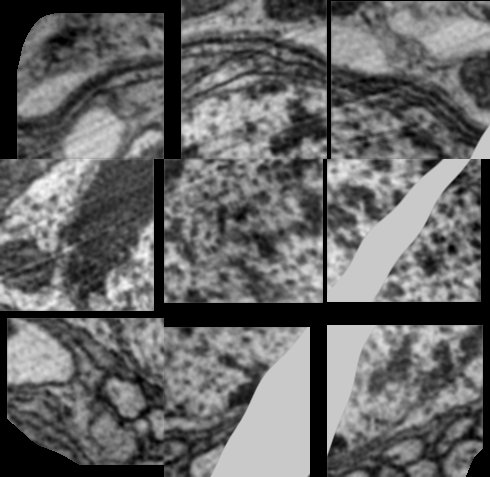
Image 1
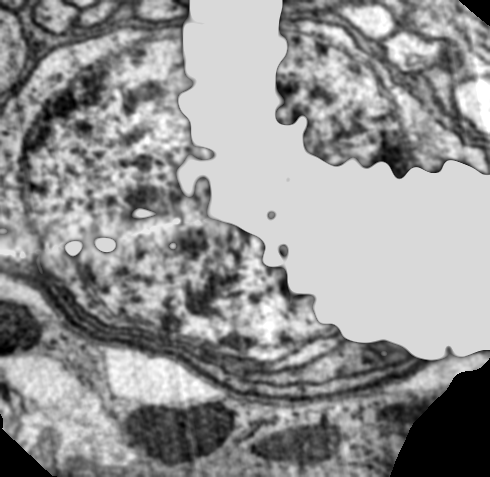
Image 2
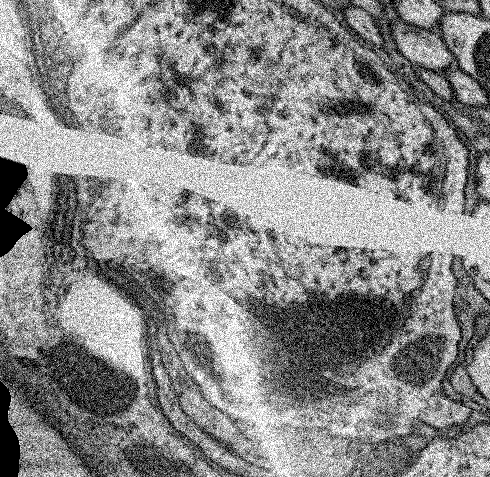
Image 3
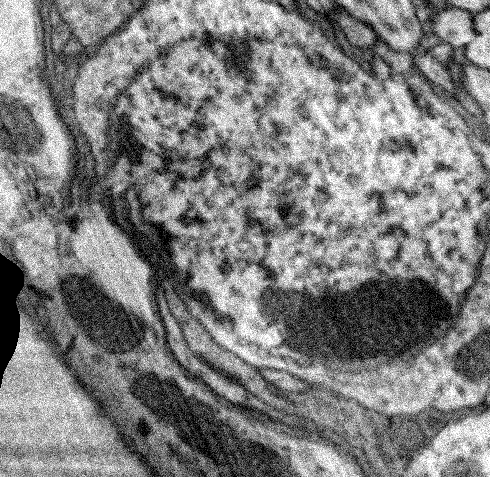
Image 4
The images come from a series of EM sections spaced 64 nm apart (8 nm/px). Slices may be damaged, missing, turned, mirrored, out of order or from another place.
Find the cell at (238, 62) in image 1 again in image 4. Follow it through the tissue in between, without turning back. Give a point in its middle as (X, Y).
(287, 383)

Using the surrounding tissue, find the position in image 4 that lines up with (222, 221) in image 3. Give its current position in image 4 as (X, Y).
(280, 215)

